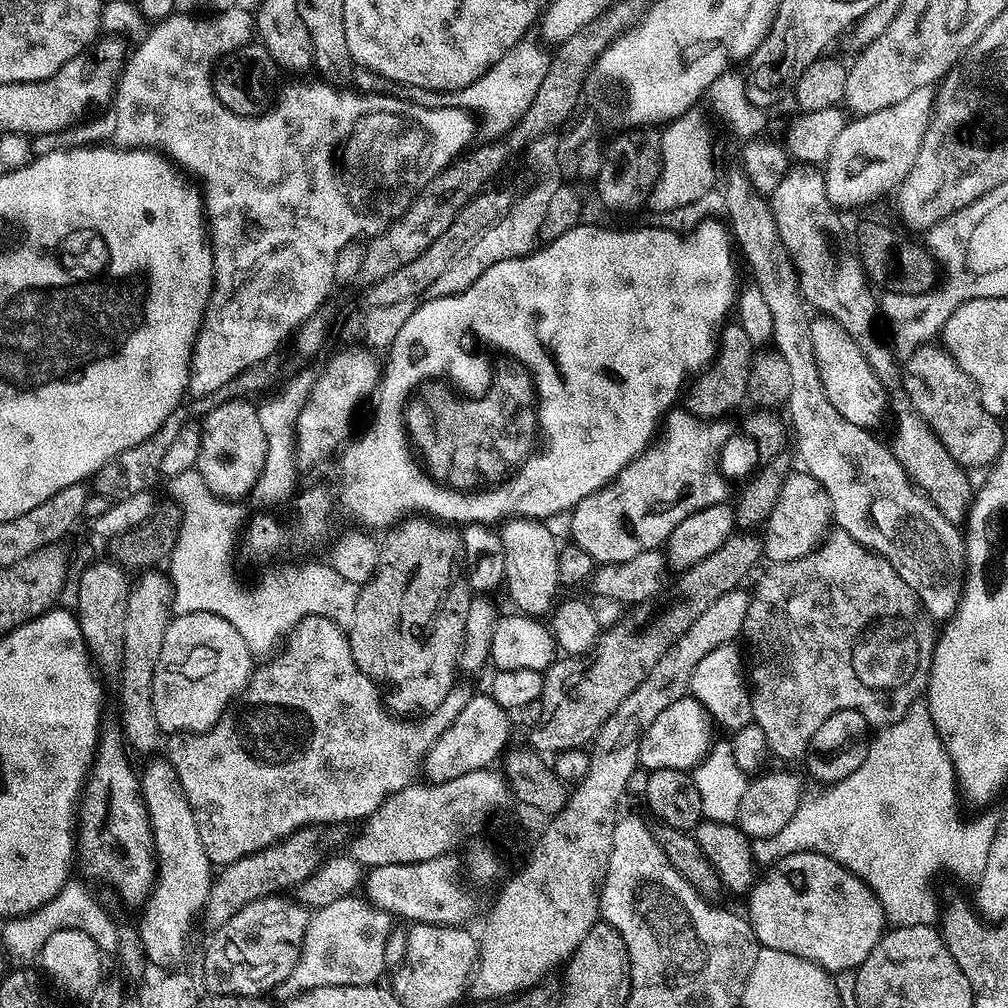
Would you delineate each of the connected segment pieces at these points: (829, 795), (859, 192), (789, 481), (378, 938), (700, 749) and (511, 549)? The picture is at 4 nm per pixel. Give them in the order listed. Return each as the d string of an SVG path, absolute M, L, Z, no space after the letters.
M923 699L915 700L902 719L883 725L877 732L880 733L877 736L875 733L868 745L866 762L862 762L854 774L825 787L821 796L805 799L800 808L794 810L794 818L790 818L778 834L752 840L752 858L757 865L771 866L780 857L795 852L817 852L829 856L864 881L864 885L878 898L889 925L935 925L942 904L936 901L936 888L932 883L943 872L949 872L956 880L979 880L986 866L986 854L990 854L996 824L963 824L960 821L960 812L956 809L956 772Z
M909 94L902 102L886 106L886 110L874 110L874 114L858 116L845 123L822 165L826 194L833 208L860 208L874 203L888 191L899 189L906 174L910 174L910 166L914 166L914 158L918 158L928 125L928 116L916 113L917 102L917 94Z
M793 470L782 482L781 493L762 528L765 561L772 564L794 562L813 551L833 523L830 498L824 487L809 472Z
M353 894L315 909L308 917L300 957L290 974L276 985L274 995L280 1002L300 992L322 986L362 986L377 983L386 972L386 938L394 927L391 912L373 908L367 900Z
M691 695L682 697L674 706L666 706L658 718L644 731L640 740L639 767L644 770L653 768L683 768L691 770L703 760L714 743L712 737L713 721L709 712Z
M508 518L499 525L502 538L502 550L506 550L506 574L504 584L508 588L508 596L517 604L519 611L525 616L537 618L551 613L557 603L556 591L562 588L558 574L558 554L560 548L556 544L556 536L540 524L536 518Z

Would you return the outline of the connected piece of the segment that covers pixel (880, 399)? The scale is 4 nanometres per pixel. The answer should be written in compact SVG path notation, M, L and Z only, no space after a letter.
M816 318L812 322L812 345L818 364L818 374L822 380L822 390L826 398L830 398L830 406L834 406L834 410L838 410L838 414L842 414L846 422L854 422L854 426L876 430L880 419L886 416L890 397L881 388L874 372L870 370L854 338L850 338L850 334L846 334L846 330L842 330L842 326L838 326L836 320Z

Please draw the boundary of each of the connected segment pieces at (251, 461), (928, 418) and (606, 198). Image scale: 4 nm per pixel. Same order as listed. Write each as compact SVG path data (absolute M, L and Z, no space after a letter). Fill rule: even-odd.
M247 399L226 402L214 409L201 423L199 462L196 469L214 495L229 502L253 491L265 466L267 442L255 403Z
M926 343L907 357L902 371L904 395L914 411L933 429L942 446L950 450L950 458L965 470L987 469L1006 446L1004 428L997 417L984 409L976 383L954 362L952 355L943 347Z
M629 130L615 137L612 145L607 145L604 165L596 175L594 187L600 200L616 212L632 212L644 208L652 187L660 177L660 132L656 130Z

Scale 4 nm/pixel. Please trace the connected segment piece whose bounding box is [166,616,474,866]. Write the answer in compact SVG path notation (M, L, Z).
M322 616L302 618L287 634L279 651L263 662L265 664L261 668L259 665L253 671L246 687L232 701L230 707L220 715L218 722L214 722L214 726L210 726L210 730L174 732L166 740L166 748L168 744L166 759L172 763L182 782L182 790L190 802L190 810L194 810L194 822L198 822L198 834L202 834L202 846L206 850L208 859L216 866L233 864L240 858L246 858L263 848L269 848L272 844L287 839L300 828L337 826L336 824L344 824L347 820L364 821L367 816L374 814L374 810L378 810L378 806L382 806L382 802L386 802L386 798L390 798L390 794L398 794L398 790L410 786L421 775L422 765L430 746L434 746L434 742L438 742L438 738L442 738L442 734L446 734L446 726L450 726L454 722L454 718L458 718L458 714L462 714L462 710L466 710L466 702L470 702L470 698L474 694L474 688L471 688L470 685L457 682L453 684L450 694L446 694L446 698L442 698L440 705L434 706L432 712L423 713L416 718L420 720L399 720L398 717L391 716L387 706L384 705L383 698L380 697L381 689L376 681L369 678L354 662L347 631L335 621Z

